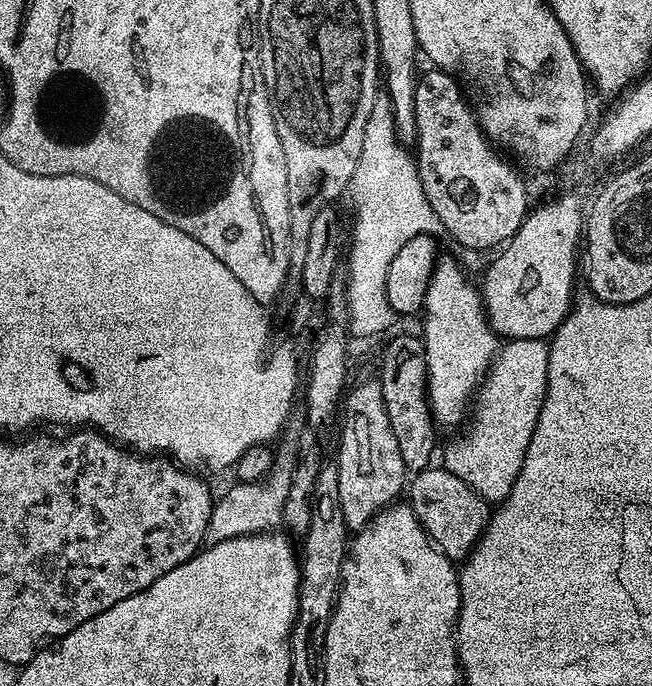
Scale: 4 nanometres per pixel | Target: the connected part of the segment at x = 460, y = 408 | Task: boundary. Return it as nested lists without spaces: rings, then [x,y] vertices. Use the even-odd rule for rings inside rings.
[[[437,259],[426,290],[424,316],[424,357],[428,367],[428,402],[437,425],[463,425],[470,405],[498,351],[498,337],[488,325],[479,287],[468,284],[456,260]]]

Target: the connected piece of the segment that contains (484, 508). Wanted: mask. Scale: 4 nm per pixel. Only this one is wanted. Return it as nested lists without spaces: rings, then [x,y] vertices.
[[[429,466],[415,473],[407,485],[406,500],[411,504],[418,522],[422,522],[428,531],[433,544],[453,562],[467,557],[488,525],[489,501],[483,500],[469,484],[462,482],[462,478],[443,466]]]

